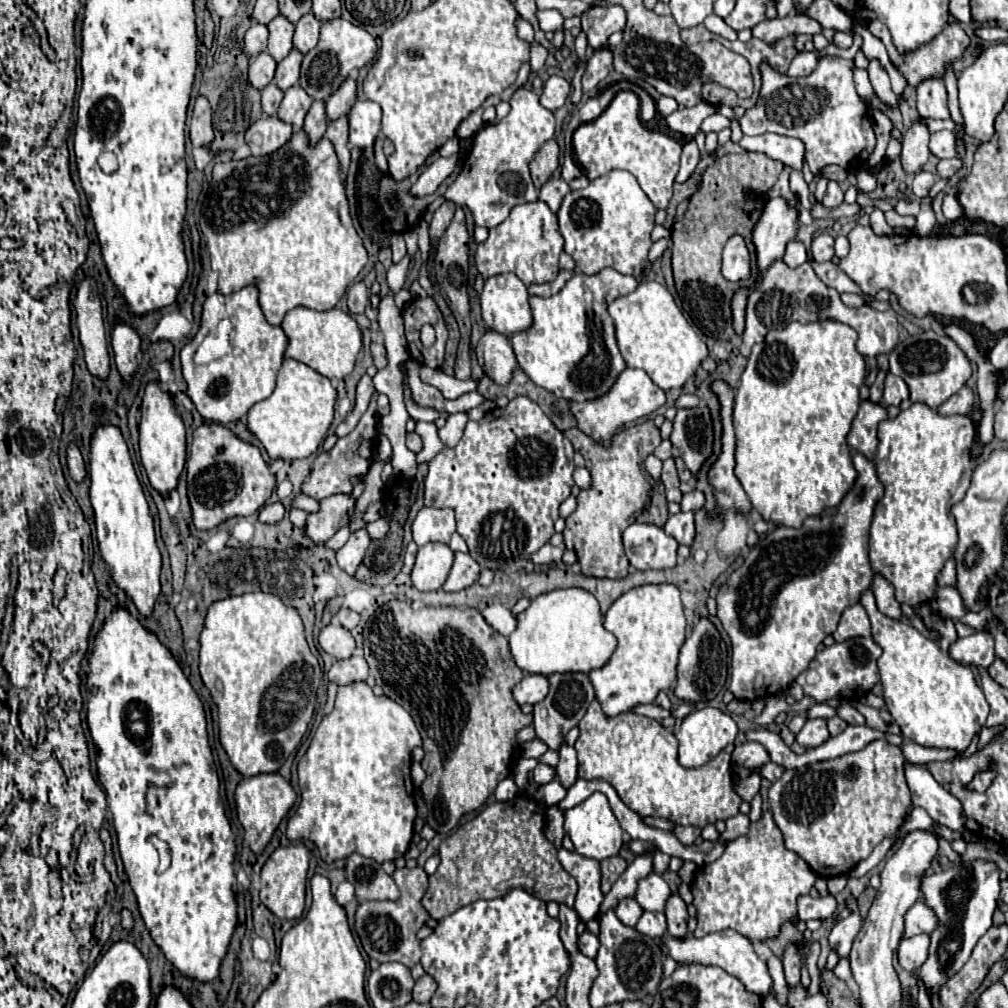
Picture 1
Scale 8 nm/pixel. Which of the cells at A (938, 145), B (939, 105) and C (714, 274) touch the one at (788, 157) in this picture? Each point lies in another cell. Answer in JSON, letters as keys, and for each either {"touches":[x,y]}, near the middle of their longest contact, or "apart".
{"A":"apart","B":"apart","C":{"touches":[765,155]}}

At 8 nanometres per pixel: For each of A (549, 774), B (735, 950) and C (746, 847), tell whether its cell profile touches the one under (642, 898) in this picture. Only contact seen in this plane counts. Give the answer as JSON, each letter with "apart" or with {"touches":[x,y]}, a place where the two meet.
{"A":"apart","B":"apart","C":"apart"}

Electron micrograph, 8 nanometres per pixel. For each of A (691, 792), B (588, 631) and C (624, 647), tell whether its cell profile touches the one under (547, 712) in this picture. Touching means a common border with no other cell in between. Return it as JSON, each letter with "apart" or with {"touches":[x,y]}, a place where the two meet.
{"A":{"touches":[585,713]},"B":{"touches":[568,671]},"C":{"touches":[592,685]}}

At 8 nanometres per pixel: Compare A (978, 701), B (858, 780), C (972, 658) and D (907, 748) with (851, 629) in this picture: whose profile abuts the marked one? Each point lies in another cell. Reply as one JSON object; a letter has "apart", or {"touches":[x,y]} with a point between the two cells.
{"A":{"touches":[867,617]},"B":"apart","C":"apart","D":"apart"}

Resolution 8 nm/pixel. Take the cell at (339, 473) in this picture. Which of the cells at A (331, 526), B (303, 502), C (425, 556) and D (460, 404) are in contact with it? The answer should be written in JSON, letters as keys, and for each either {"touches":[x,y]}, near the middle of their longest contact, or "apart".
{"A":{"touches":[334,494]},"B":{"touches":[309,496]},"C":"apart","D":"apart"}

